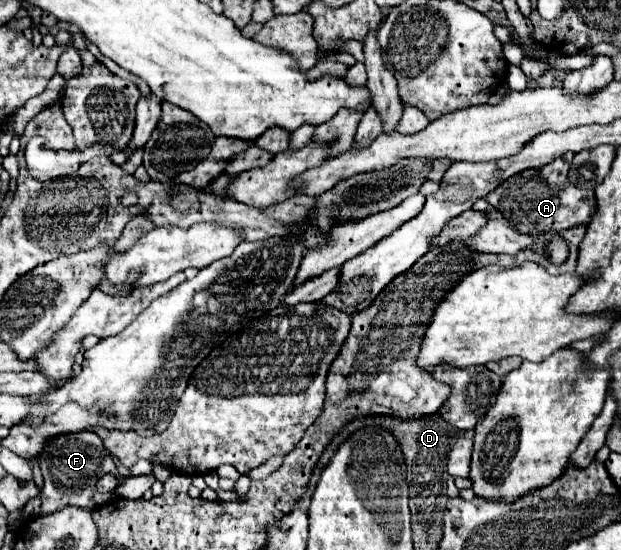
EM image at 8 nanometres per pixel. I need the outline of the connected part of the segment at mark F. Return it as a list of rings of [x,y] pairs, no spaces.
[[[91,430],[69,432],[69,434],[51,438],[45,444],[43,452],[39,454],[39,466],[41,466],[43,480],[45,480],[43,490],[41,490],[41,500],[43,500],[41,514],[55,512],[69,504],[91,508],[93,506],[91,498],[93,498],[97,480],[107,472],[117,474],[117,468],[115,468],[115,462],[109,450],[103,446],[103,440]]]

